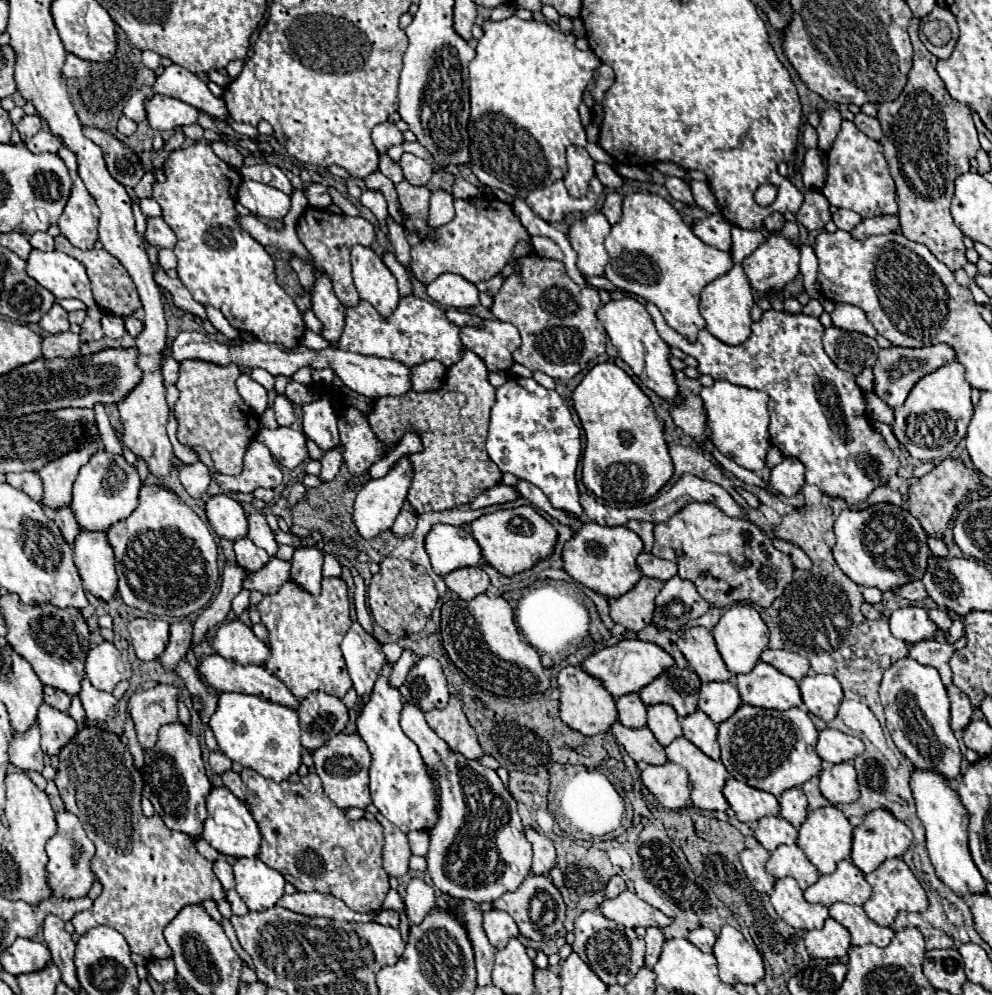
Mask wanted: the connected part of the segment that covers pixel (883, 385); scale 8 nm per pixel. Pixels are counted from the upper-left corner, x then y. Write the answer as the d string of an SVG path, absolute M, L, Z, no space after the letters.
M946 344L928 346L928 348L900 348L890 346L878 352L878 360L874 364L874 394L884 400L890 408L900 408L912 390L912 386L926 374L954 360L954 350Z

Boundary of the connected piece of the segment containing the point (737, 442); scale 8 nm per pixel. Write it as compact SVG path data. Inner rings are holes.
M714 380L712 386L702 388L700 392L706 412L706 426L708 426L708 440L730 460L738 466L748 470L762 470L766 452L770 448L768 436L768 394L760 390L752 390L746 386L730 384L728 380Z

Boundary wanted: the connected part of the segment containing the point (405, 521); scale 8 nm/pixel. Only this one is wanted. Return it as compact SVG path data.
M402 510L396 518L396 522L392 524L392 532L396 536L408 536L412 534L416 528L416 512L414 510Z

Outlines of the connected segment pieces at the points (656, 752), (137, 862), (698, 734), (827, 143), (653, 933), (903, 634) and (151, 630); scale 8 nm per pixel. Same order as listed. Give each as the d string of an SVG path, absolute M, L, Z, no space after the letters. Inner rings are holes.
M614 724L612 730L610 730L618 744L626 748L628 756L638 762L638 764L666 764L668 758L664 754L664 746L660 746L660 742L656 742L652 730L648 730L646 726L644 728L638 728L638 730L632 730L632 728L626 728L622 724Z
M90 724L80 726L72 742L68 742L68 746L64 746L58 754L58 770L54 782L64 800L64 808L80 818L88 838L96 844L92 872L104 886L102 894L94 900L94 906L72 918L76 934L82 936L90 928L102 924L118 930L126 938L134 954L140 954L148 960L172 956L170 946L164 942L162 930L176 918L176 914L188 904L202 904L202 900L206 898L224 898L220 880L212 872L212 862L198 854L192 838L188 838L184 832L170 830L158 814L152 818L146 818L142 814L142 780L134 766L134 758L122 742L120 734Z
M696 710L694 714L682 718L682 732L706 756L720 760L720 746L716 740L718 724L714 724L702 710Z
M828 108L820 114L820 126L816 128L820 150L824 150L824 152L830 150L832 142L836 140L838 132L840 132L840 124L842 124L842 118L840 118L840 112L836 108Z
M652 926L646 930L646 966L648 968L654 968L654 964L658 962L660 958L660 950L662 950L662 944L664 944L664 934L660 928Z
M920 606L894 610L890 616L890 630L904 642L920 642L924 638L936 638L940 634L936 622L932 622L926 608Z
M134 618L128 624L130 640L140 660L154 660L158 658L168 642L168 622L162 618Z

